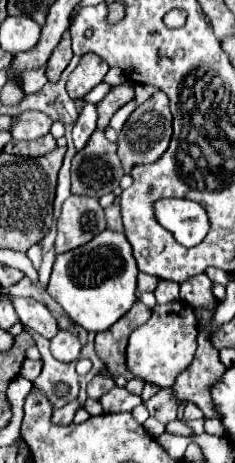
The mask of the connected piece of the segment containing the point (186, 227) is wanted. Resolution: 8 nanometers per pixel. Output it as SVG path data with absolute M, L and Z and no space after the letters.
M157 200L155 216L183 246L197 246L209 232L207 214L193 200Z

